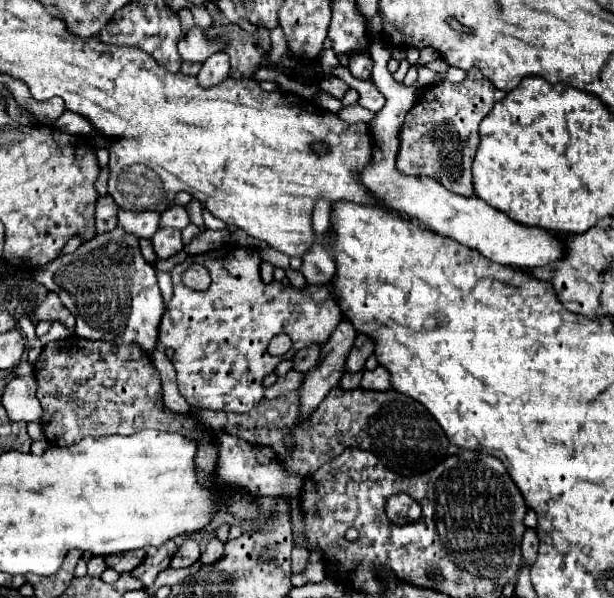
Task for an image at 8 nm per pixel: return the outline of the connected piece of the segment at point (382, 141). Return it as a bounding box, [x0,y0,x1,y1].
[359,39,563,267]

